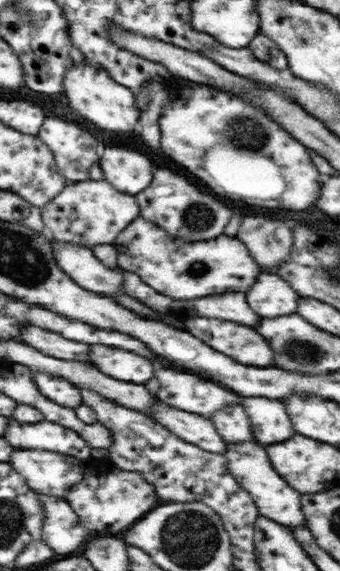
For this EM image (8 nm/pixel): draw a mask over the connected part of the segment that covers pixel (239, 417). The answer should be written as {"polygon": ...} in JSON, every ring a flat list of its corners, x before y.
{"polygon":[[227,406,209,419,227,443,256,442,249,416,241,406]]}

